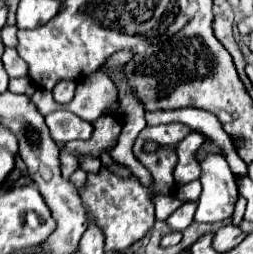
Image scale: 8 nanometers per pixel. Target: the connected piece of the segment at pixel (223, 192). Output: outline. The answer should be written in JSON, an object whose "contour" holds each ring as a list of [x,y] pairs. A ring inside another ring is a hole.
{"contour":[[[205,155],[201,159],[201,197],[195,213],[199,223],[219,223],[233,215],[237,201],[235,177],[223,155]]]}

